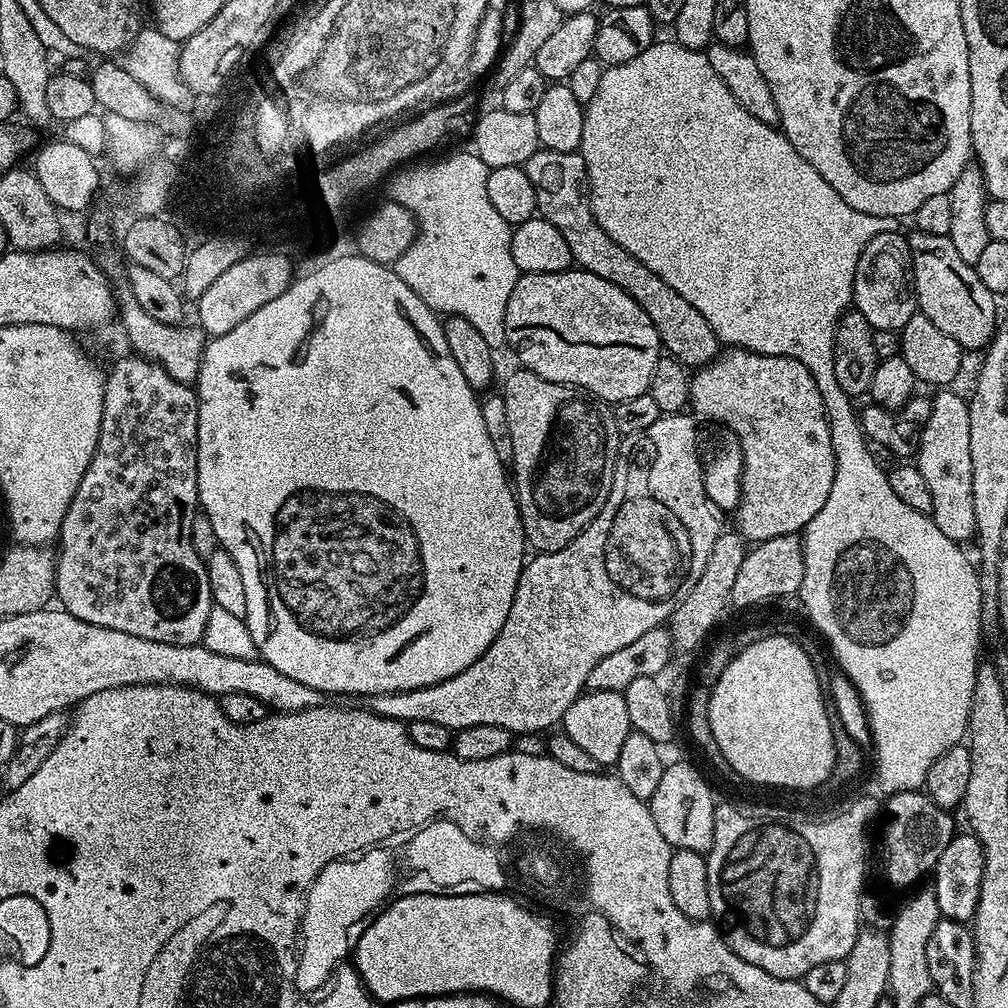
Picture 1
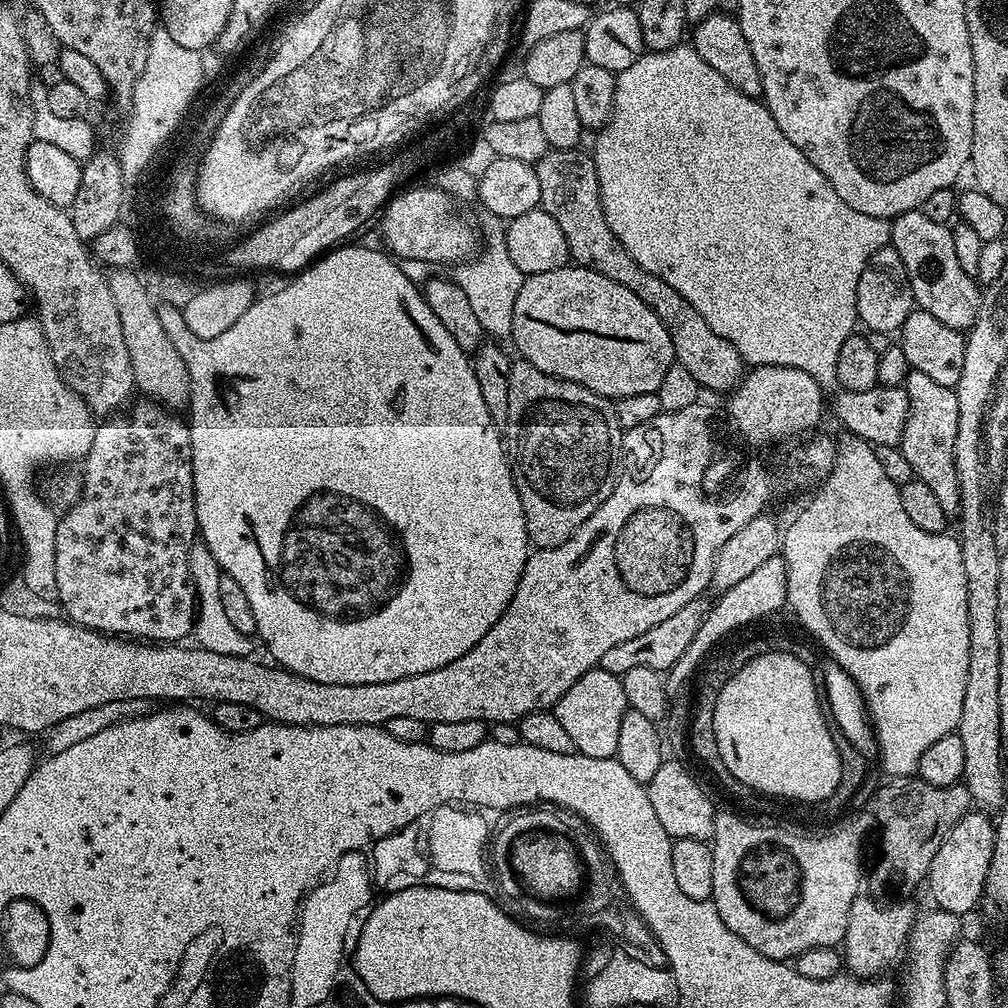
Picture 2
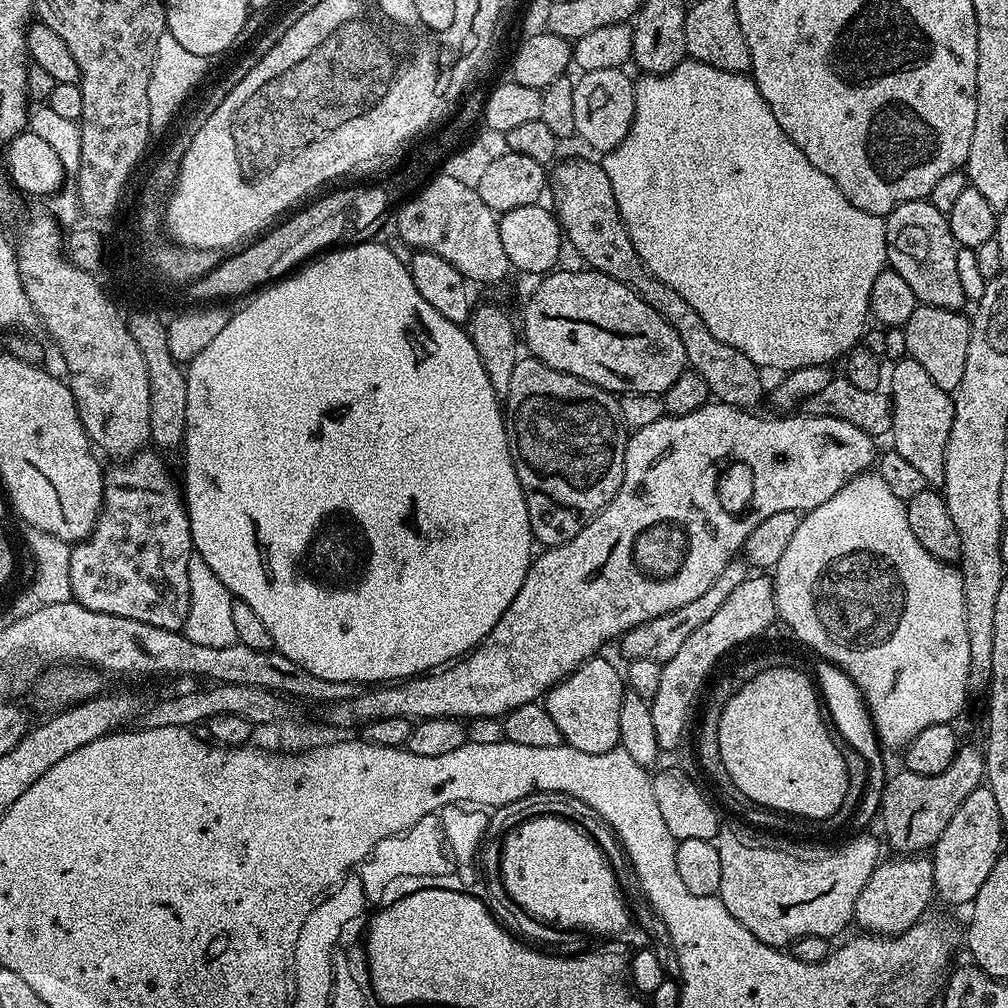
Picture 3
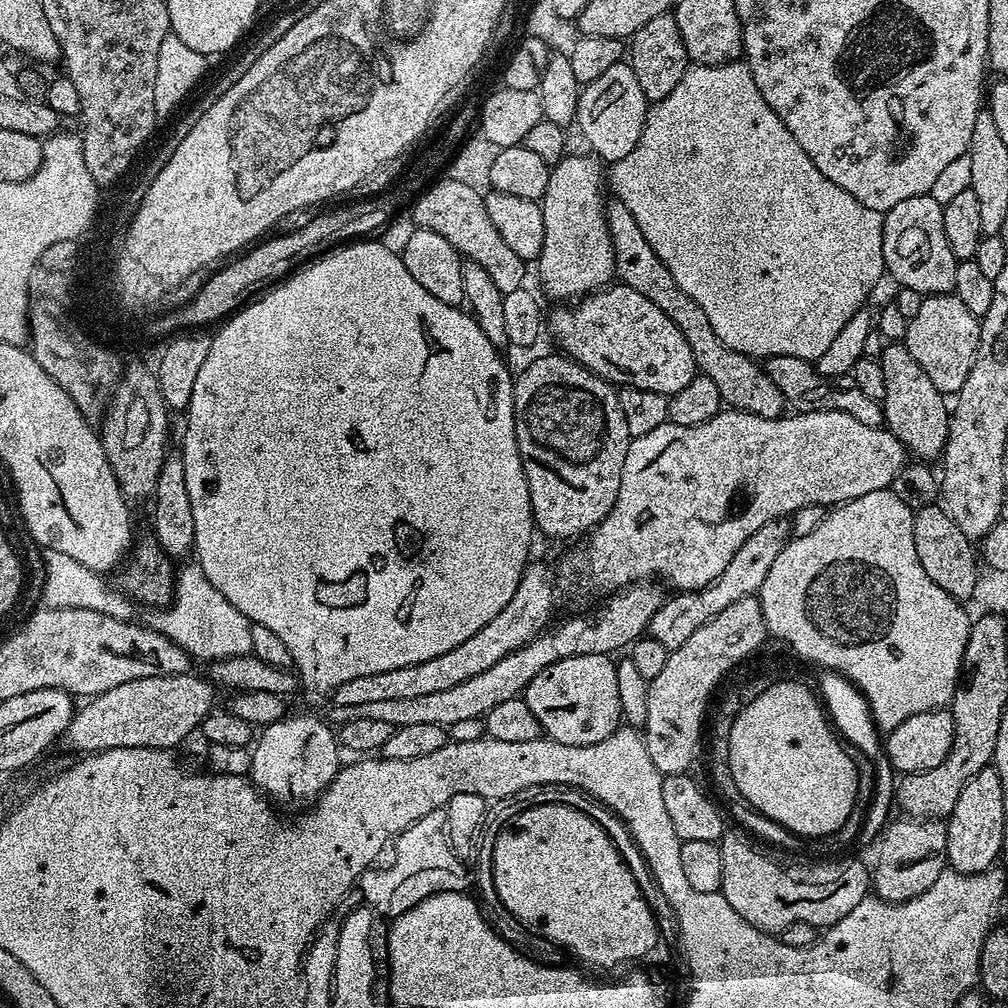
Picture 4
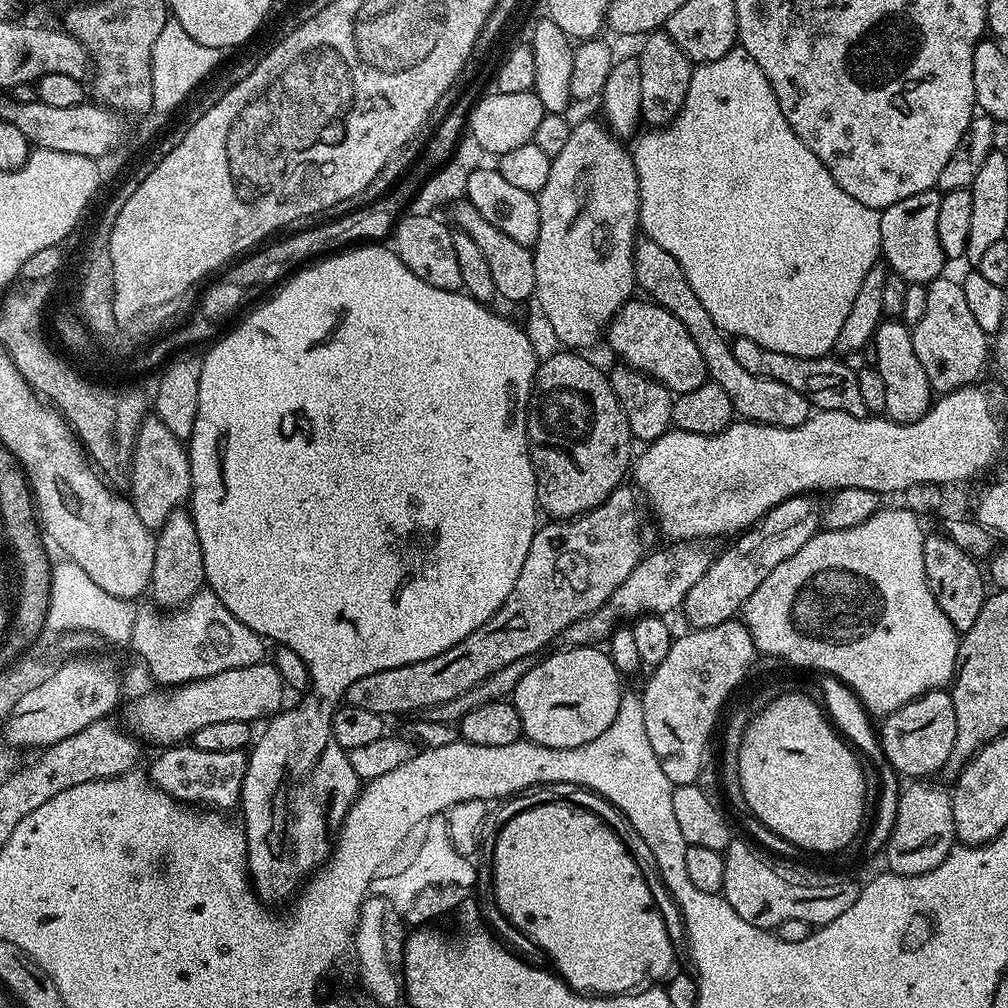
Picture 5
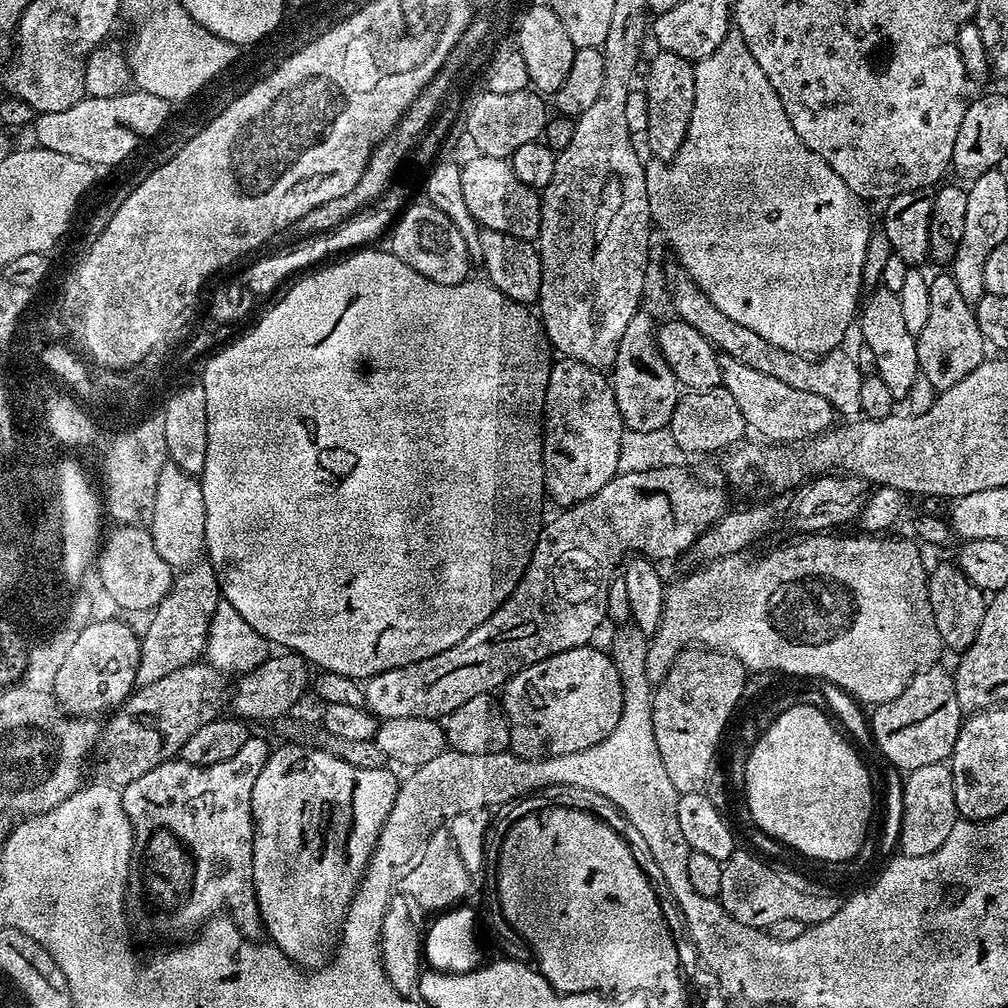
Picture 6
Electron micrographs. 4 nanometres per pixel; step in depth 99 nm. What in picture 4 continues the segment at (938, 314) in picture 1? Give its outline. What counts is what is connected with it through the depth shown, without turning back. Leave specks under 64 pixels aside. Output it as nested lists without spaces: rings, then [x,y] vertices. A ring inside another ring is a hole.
[[[930,194],[906,198],[884,213],[882,254],[887,275],[892,275],[900,288],[917,291],[922,297],[952,292],[958,261],[946,242],[946,230],[942,230],[942,206]]]

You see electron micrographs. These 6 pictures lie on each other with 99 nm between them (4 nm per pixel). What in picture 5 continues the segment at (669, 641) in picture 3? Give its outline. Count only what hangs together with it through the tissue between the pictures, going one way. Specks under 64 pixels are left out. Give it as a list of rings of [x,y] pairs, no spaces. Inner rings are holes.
[[[812,494],[792,496],[774,506],[751,528],[739,533],[720,557],[717,555],[711,561],[706,574],[690,588],[682,605],[682,612],[688,615],[693,629],[718,626],[733,619],[743,609],[750,594],[770,578],[772,571],[781,562],[786,562],[786,558],[798,554],[798,550],[802,550],[802,546],[821,531],[822,504],[816,499]]]

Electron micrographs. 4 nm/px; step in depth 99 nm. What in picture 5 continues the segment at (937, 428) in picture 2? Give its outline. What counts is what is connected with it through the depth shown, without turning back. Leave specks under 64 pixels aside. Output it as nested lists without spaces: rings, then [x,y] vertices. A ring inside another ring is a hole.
[[[899,318],[881,320],[876,327],[875,348],[874,367],[878,374],[882,374],[882,383],[886,386],[884,412],[887,419],[897,420],[900,424],[913,424],[922,419],[934,403],[934,393],[926,378],[926,370],[922,370],[922,362],[918,362],[918,354],[914,354],[911,327]]]

